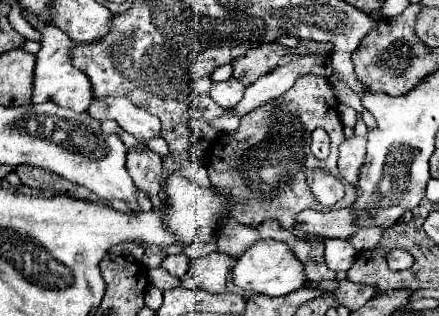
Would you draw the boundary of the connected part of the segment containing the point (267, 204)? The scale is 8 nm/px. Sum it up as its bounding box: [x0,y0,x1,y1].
[207,75,343,239]

